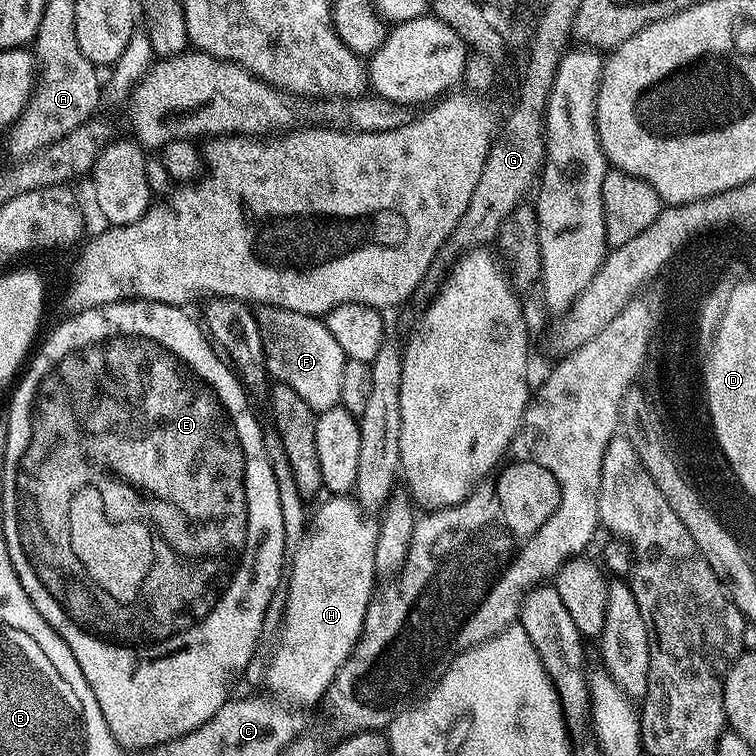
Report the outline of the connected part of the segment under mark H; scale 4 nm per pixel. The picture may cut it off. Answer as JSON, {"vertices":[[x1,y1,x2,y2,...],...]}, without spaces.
{"vertices":[[332,494,329,500,317,510,304,532,304,537,296,544,296,553,291,553,290,567,286,572,286,608,284,620,278,631,280,645,266,660,266,687,281,701,292,706,316,704,325,699,330,682,338,670,350,658,366,618,368,603,372,601,378,584,374,566,374,542,377,521,372,520,367,511,348,494]]}

